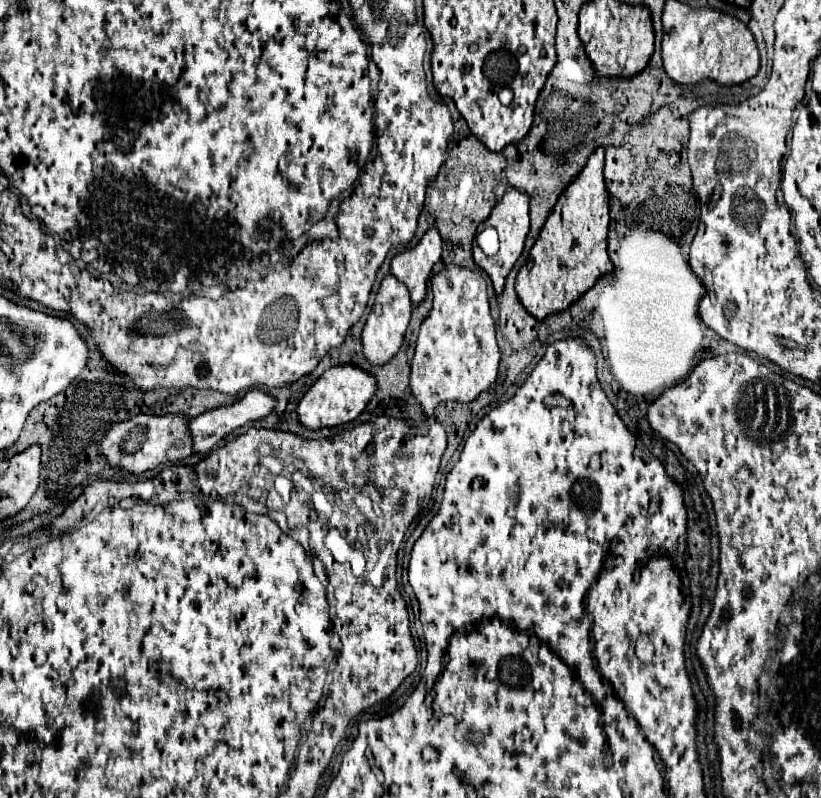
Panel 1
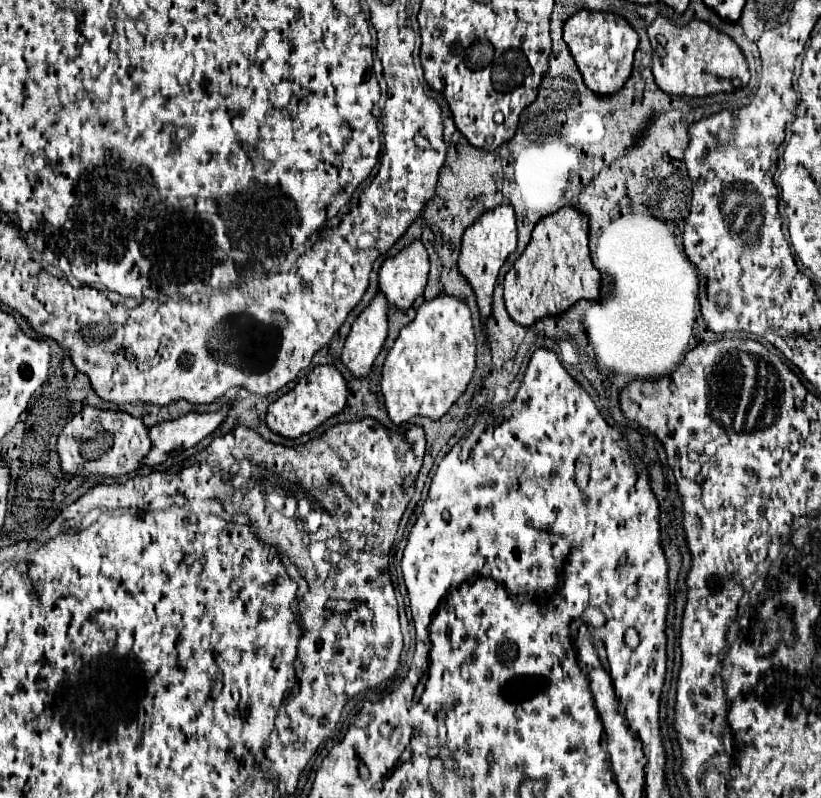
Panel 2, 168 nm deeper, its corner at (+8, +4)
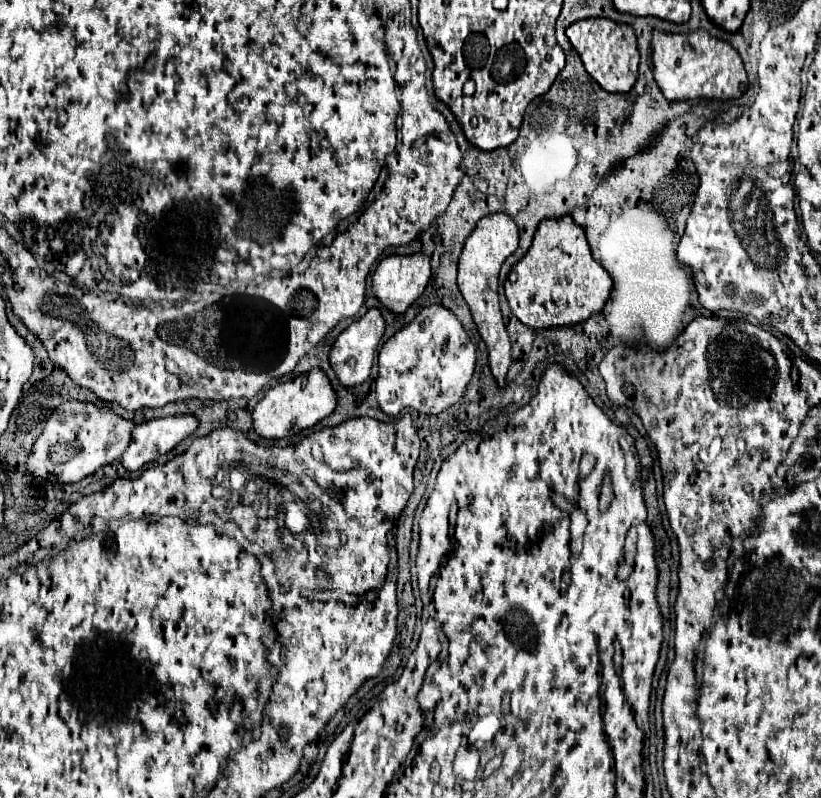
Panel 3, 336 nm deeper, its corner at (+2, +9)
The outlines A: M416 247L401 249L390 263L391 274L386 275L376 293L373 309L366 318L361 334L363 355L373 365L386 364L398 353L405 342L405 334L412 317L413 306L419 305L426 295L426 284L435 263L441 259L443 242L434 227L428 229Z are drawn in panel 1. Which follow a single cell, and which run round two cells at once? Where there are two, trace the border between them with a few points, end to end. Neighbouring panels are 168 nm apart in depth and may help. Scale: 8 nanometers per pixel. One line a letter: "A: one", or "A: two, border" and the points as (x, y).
A: two, border (391, 274), (407, 288), (413, 305)

